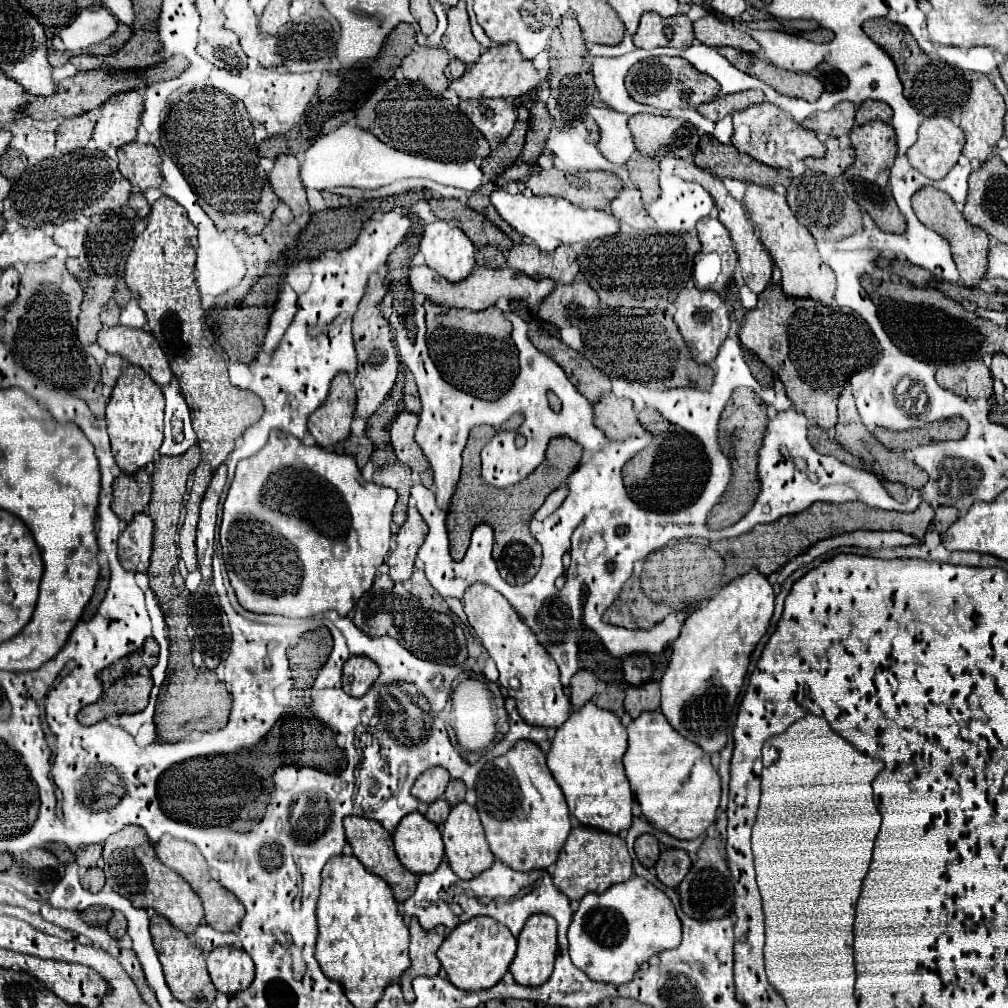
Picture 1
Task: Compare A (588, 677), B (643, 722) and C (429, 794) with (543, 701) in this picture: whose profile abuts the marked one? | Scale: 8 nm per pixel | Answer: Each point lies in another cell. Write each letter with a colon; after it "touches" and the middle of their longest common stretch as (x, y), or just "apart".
A: touches (569, 698)
B: apart
C: apart

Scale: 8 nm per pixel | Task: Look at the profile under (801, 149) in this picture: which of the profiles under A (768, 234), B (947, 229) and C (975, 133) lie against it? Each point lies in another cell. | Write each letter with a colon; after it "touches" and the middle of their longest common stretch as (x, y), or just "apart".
A: apart
B: apart
C: apart

